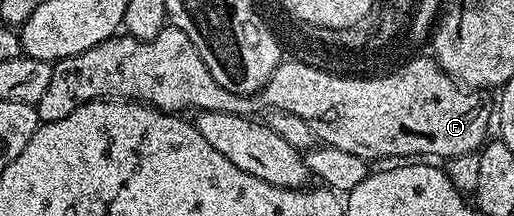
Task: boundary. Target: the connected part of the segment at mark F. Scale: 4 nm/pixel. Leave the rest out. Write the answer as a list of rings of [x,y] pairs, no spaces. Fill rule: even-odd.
[[[167,25],[161,30],[159,37],[151,37],[151,41],[139,41],[130,35],[118,33],[75,57],[58,59],[53,64],[51,85],[47,85],[47,93],[39,97],[35,106],[37,118],[41,123],[59,121],[71,114],[75,108],[95,99],[128,99],[150,104],[166,113],[214,111],[253,117],[256,116],[256,111],[282,111],[295,114],[309,123],[313,134],[322,144],[344,149],[346,153],[355,153],[355,157],[363,157],[366,161],[393,159],[396,155],[432,157],[437,161],[453,159],[456,155],[472,156],[486,142],[485,134],[489,131],[489,107],[481,96],[484,94],[452,79],[446,71],[442,71],[436,59],[428,54],[420,55],[402,62],[396,68],[398,71],[393,69],[388,73],[374,74],[372,77],[356,78],[330,77],[319,71],[311,71],[308,65],[293,60],[282,61],[275,73],[271,73],[267,85],[263,85],[260,91],[253,95],[240,95],[223,89],[223,85],[219,85],[215,77],[211,77],[207,65],[203,65],[203,57],[199,57],[199,49],[191,45],[191,37],[187,37],[187,33],[183,33],[178,27]]]

